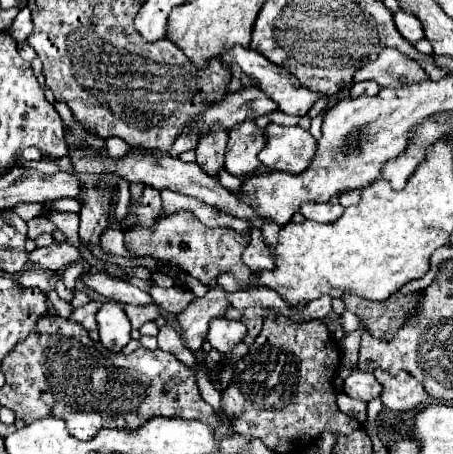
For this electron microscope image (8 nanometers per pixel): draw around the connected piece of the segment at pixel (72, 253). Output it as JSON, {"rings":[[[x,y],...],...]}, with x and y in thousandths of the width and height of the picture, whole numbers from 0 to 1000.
{"rings":[[[119,533],[102,546],[79,546],[75,555],[66,555],[66,577],[88,581],[93,590],[106,595],[132,595],[159,577],[181,573],[181,555],[177,546],[159,542],[155,533]]]}

